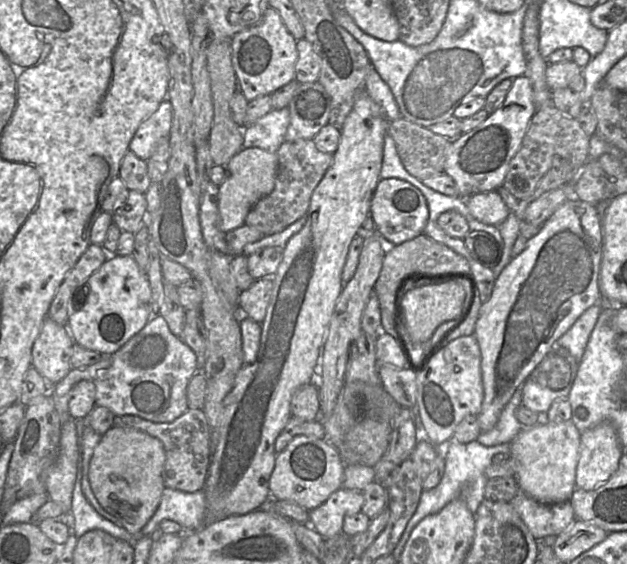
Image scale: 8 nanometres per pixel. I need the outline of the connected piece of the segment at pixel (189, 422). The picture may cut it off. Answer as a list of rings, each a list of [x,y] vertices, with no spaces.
[[[189,408],[170,423],[155,423],[134,415],[115,416],[113,426],[139,430],[162,442],[166,454],[163,470],[165,487],[183,492],[203,490],[210,463],[210,429],[203,409]]]

